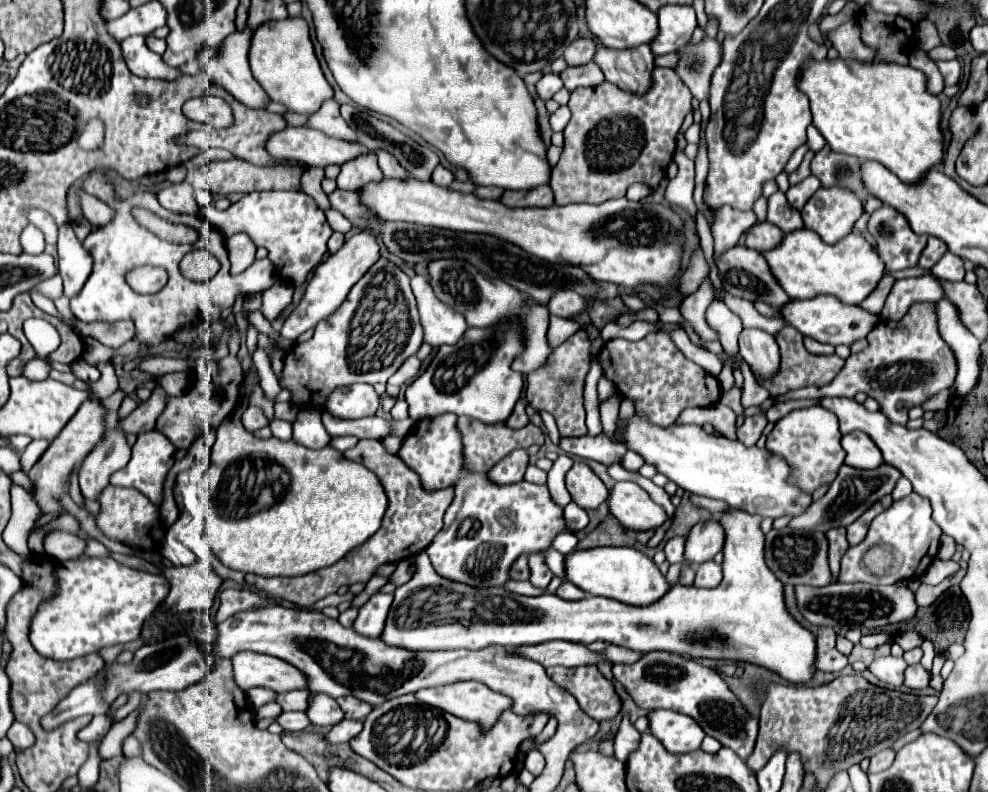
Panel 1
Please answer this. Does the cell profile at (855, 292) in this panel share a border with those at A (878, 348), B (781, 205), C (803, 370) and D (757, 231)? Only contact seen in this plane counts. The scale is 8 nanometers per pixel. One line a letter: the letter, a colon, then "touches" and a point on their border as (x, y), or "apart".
A: apart
B: touches (795, 229)
C: apart
D: touches (775, 246)

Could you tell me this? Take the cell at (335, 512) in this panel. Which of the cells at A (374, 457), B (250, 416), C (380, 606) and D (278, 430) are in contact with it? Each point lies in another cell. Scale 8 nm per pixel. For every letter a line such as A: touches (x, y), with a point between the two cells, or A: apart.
A: touches (354, 547)
B: touches (242, 423)
C: apart
D: touches (281, 439)

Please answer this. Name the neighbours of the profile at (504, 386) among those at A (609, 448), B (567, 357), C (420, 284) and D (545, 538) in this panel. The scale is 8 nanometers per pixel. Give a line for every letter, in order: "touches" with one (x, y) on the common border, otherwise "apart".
A: apart
B: touches (524, 384)
C: touches (455, 342)
D: touches (438, 415)

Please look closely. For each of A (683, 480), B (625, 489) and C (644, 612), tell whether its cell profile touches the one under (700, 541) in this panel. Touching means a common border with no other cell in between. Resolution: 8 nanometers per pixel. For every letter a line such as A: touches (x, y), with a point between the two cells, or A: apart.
A: apart
B: apart
C: touches (723, 532)

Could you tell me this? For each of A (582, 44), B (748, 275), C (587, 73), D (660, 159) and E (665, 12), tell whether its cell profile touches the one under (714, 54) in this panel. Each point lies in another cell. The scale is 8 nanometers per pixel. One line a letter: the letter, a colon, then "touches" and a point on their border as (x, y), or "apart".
A: apart
B: apart
C: apart
D: touches (683, 82)
E: touches (683, 45)

